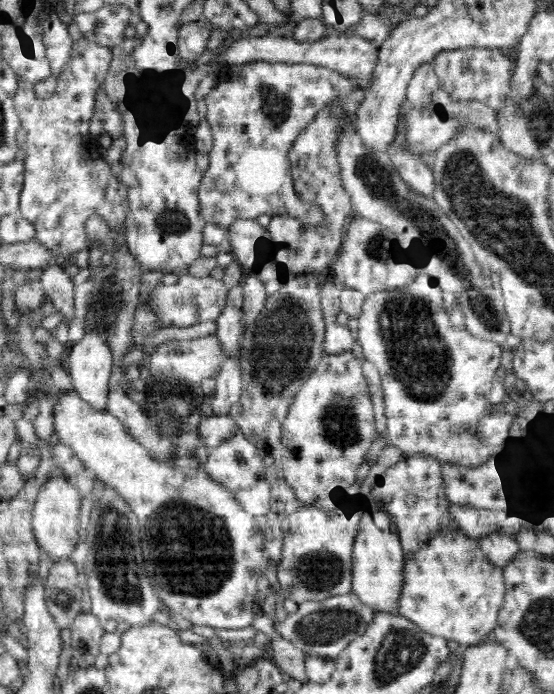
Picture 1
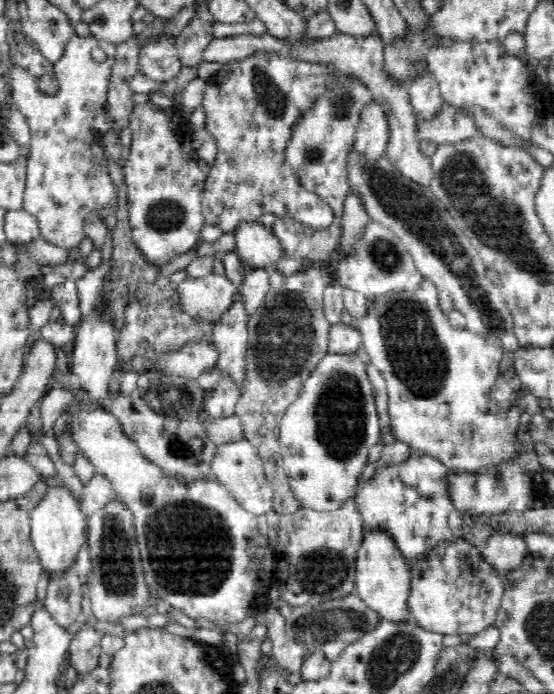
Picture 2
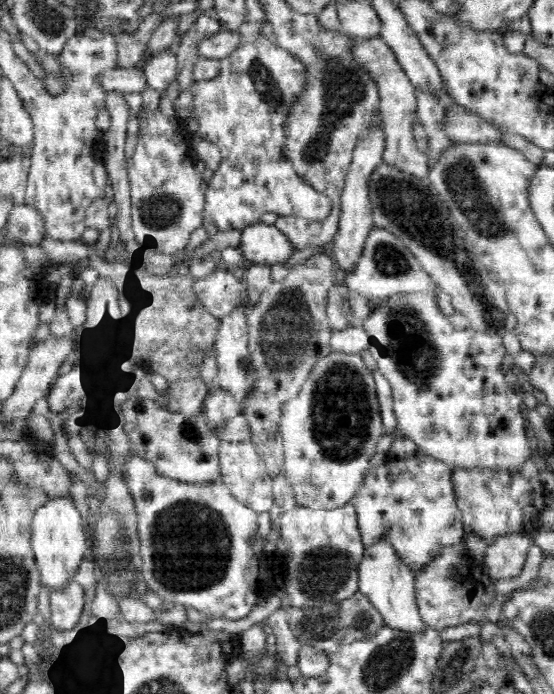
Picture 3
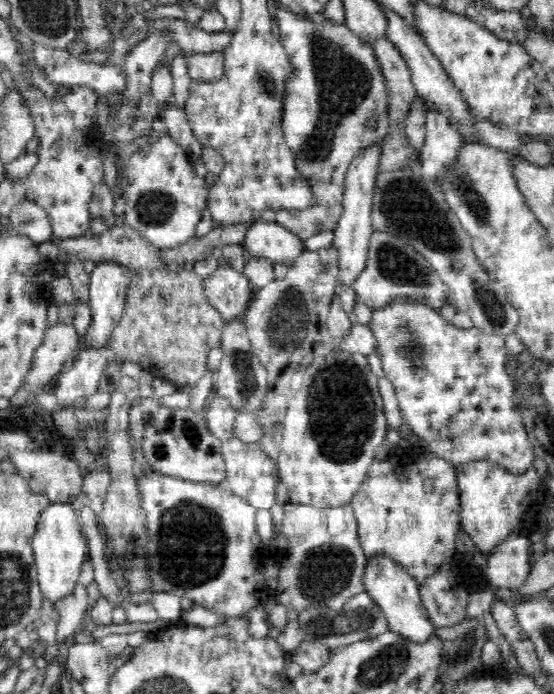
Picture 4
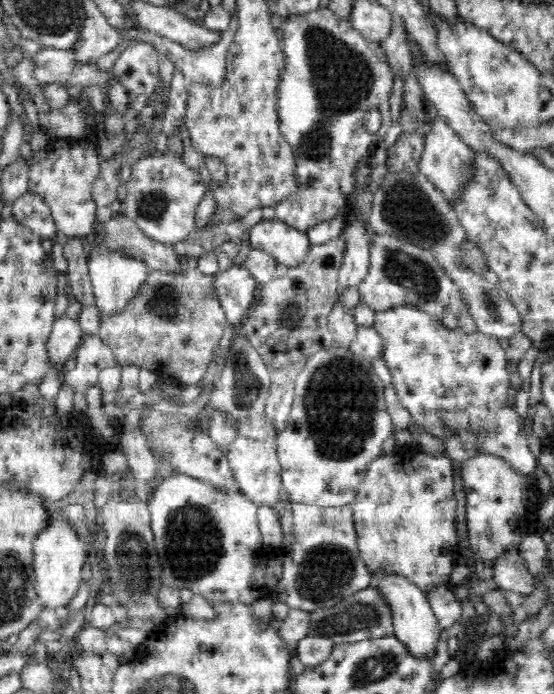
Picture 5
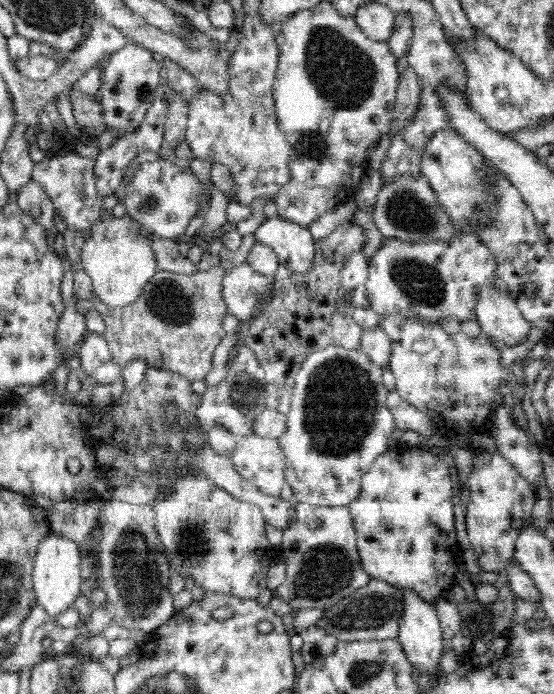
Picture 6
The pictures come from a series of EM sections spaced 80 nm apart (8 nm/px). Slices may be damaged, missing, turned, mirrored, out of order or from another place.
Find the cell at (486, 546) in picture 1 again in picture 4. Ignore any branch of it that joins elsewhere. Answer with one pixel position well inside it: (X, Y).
(509, 567)

